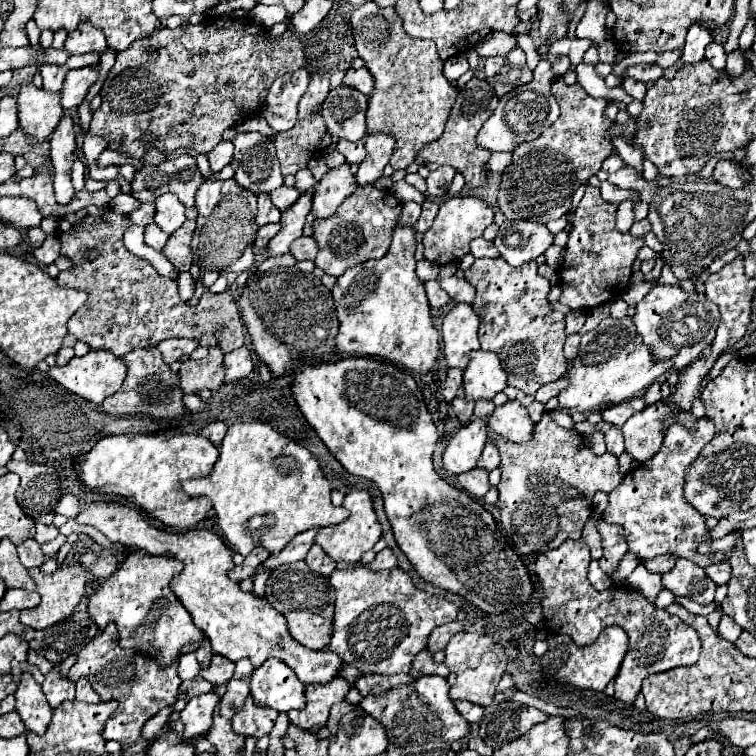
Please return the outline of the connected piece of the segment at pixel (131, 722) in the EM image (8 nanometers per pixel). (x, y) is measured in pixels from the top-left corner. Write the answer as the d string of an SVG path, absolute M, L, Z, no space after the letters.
M108 624L90 644L86 644L76 654L76 664L68 672L68 680L76 682L78 678L88 678L102 700L118 702L118 710L104 724L104 738L118 740L122 744L132 744L134 740L138 740L144 724L162 708L176 702L178 686L182 684L178 676L178 664L160 668L158 660L120 648L116 624Z

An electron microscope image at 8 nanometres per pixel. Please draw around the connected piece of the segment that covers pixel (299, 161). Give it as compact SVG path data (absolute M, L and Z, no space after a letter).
M312 76L310 80L310 86L308 86L308 92L306 96L300 100L300 108L298 108L298 122L296 122L296 128L288 130L288 132L282 132L276 136L274 140L274 146L276 146L276 156L280 160L280 168L282 168L282 176L288 176L288 174L296 174L300 168L304 168L308 164L310 158L318 156L320 152L320 138L322 134L326 132L324 128L324 120L320 114L314 114L316 106L326 98L326 94L330 92L330 80L324 78L324 76Z

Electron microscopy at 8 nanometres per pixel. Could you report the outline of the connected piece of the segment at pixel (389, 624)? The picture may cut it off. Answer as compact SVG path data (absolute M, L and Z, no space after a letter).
M364 566L334 570L330 582L336 590L336 604L334 634L328 650L356 666L362 674L408 674L414 656L426 648L432 630L458 616L454 602L416 588L402 568L382 572Z

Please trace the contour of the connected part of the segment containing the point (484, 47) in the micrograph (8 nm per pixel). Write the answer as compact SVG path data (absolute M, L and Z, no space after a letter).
M494 32L492 36L486 36L484 40L480 40L480 44L476 44L476 52L478 52L482 58L506 56L514 46L516 46L516 40L514 40L512 34Z

